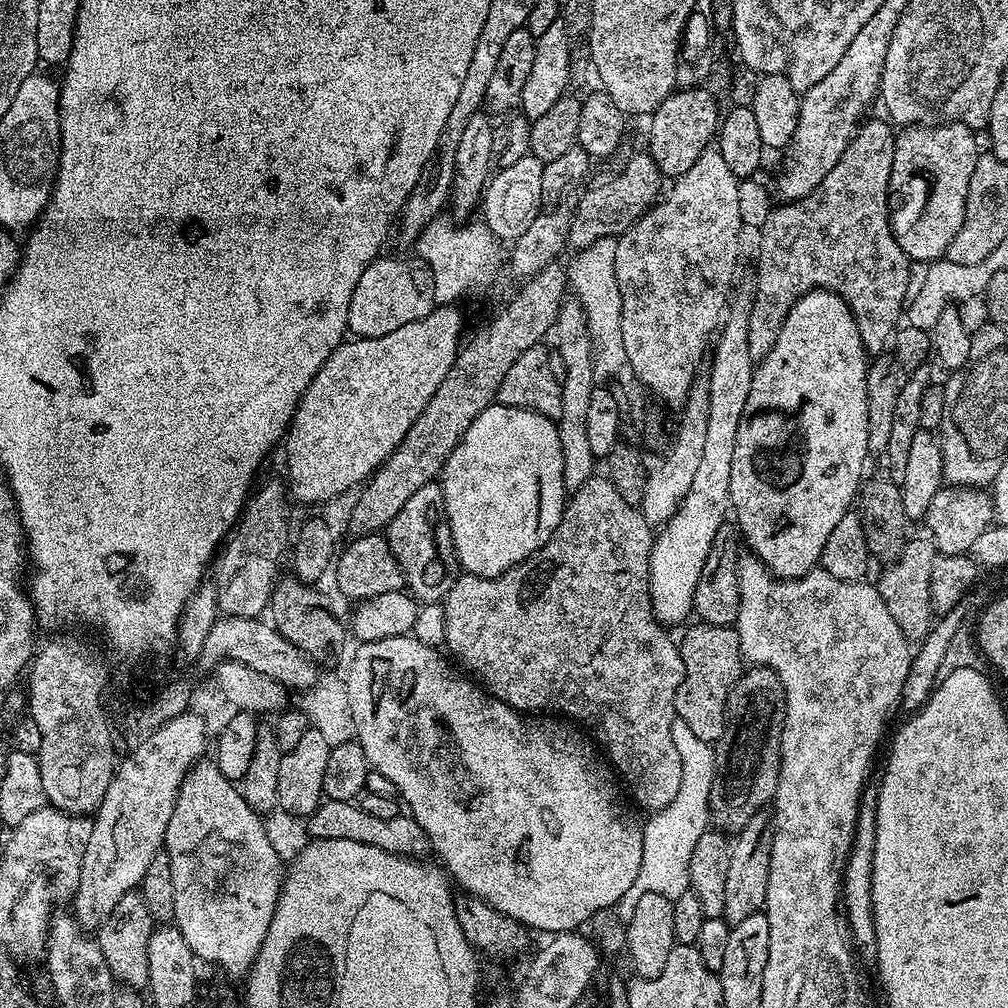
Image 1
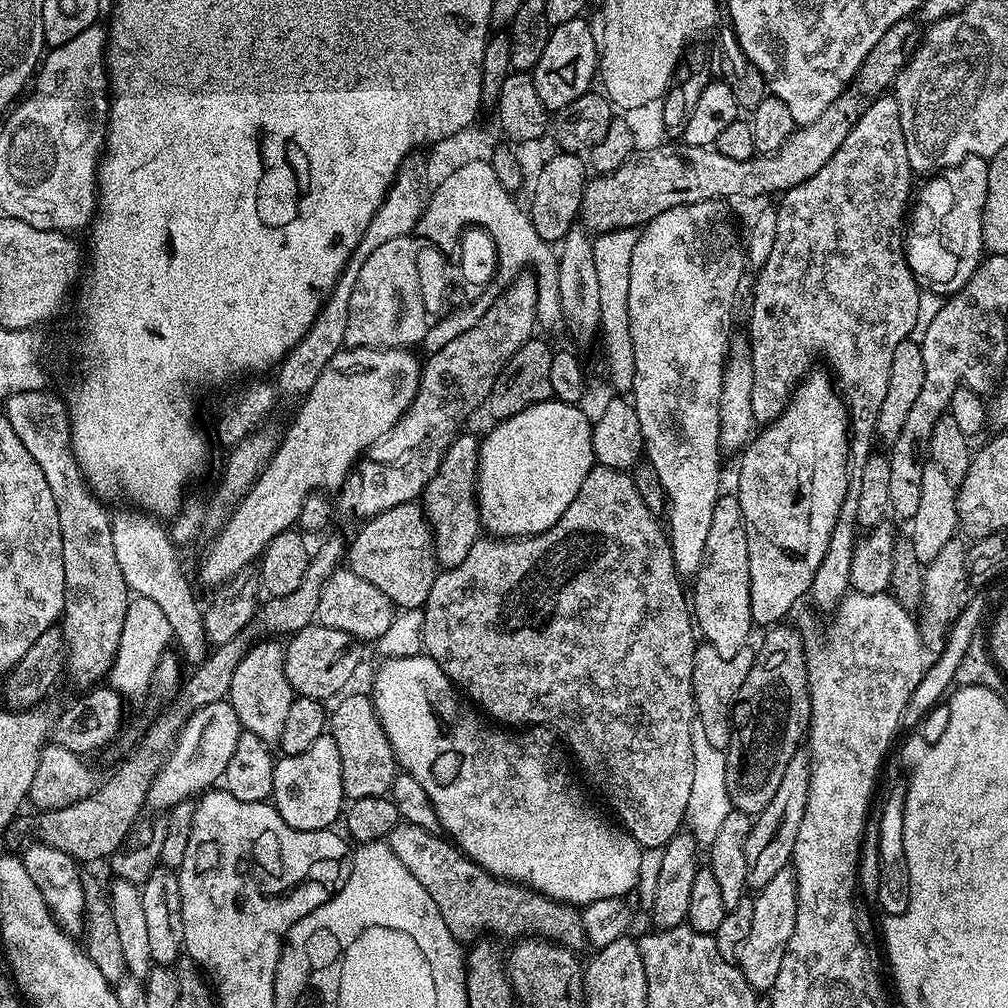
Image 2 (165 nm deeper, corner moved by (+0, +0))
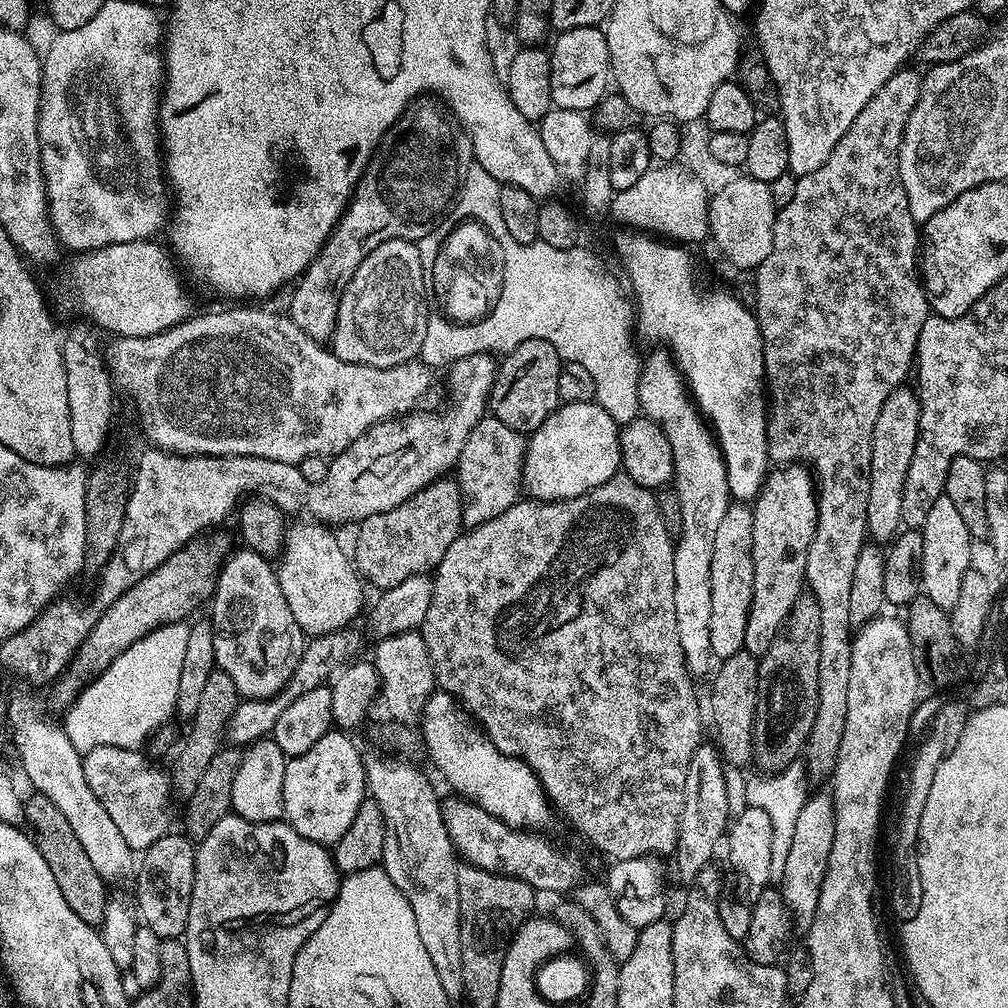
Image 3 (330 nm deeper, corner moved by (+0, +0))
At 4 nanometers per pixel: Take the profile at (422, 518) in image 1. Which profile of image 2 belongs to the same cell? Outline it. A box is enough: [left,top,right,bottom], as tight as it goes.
[422,435,482,570]

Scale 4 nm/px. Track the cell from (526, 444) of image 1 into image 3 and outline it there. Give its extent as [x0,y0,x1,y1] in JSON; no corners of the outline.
[522,400,621,500]

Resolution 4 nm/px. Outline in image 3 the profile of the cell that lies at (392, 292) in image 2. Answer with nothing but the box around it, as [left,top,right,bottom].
[330,238,430,368]

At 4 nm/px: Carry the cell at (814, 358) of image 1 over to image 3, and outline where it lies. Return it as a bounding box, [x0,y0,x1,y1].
[743,464,816,658]

